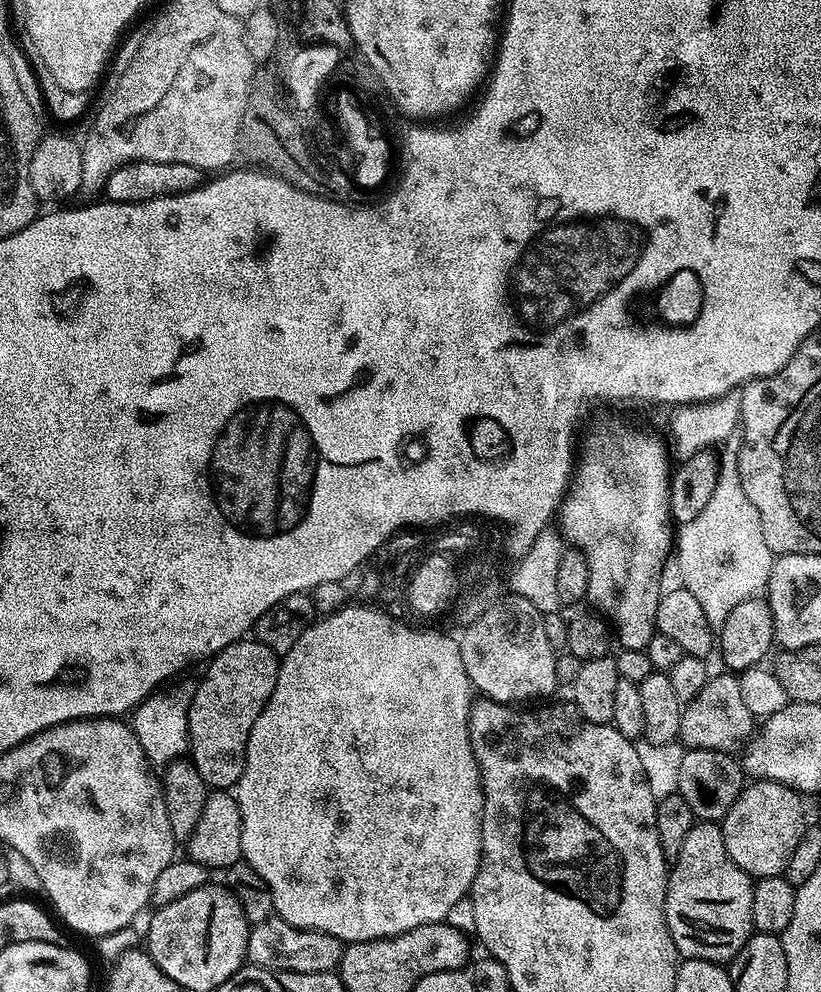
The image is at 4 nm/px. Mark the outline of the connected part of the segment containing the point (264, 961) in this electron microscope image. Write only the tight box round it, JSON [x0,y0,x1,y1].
[247,918,345,972]

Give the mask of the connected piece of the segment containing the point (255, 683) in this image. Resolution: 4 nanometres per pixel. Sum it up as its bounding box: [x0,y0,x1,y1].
[189,638,281,790]

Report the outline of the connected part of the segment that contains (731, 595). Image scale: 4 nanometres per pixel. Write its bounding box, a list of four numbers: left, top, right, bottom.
[676,434,776,632]

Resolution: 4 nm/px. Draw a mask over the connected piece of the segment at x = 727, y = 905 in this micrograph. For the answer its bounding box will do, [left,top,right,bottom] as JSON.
[664,822,754,965]

